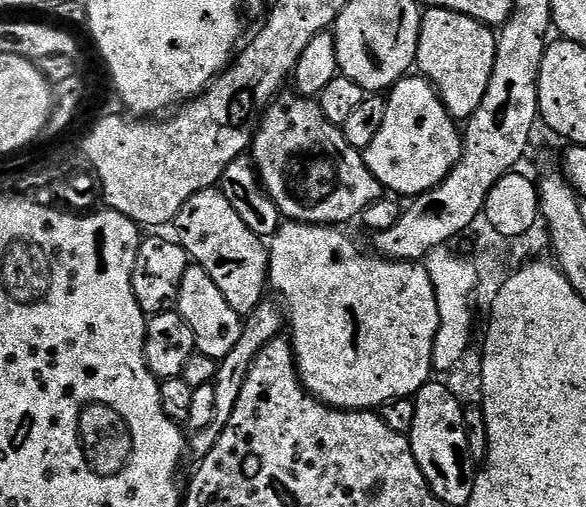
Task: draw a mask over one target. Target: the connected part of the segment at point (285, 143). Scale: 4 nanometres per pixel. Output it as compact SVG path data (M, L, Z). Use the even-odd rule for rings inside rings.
M292 90L281 92L265 110L256 128L256 137L252 140L250 159L256 167L256 173L260 175L260 185L275 202L281 217L288 222L345 226L355 216L356 219L363 217L364 211L382 196L381 186L374 174L370 174L361 149L346 142L343 127L331 124L315 99L301 96Z

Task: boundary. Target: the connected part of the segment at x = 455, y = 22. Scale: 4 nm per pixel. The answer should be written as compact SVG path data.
M428 8L421 15L415 67L419 75L435 86L453 120L467 122L474 110L482 106L494 70L497 39L497 33L489 25L461 12Z

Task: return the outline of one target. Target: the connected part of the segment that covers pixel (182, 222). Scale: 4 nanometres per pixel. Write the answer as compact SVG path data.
M219 187L207 188L190 197L176 216L174 228L177 232L175 235L183 248L188 251L189 257L195 263L200 264L202 270L206 270L206 274L210 274L210 278L214 278L218 290L222 290L226 302L230 302L230 306L234 306L236 312L247 314L253 312L261 304L265 299L264 288L266 292L269 287L268 248L265 241L261 237L255 236L250 230L250 226L246 226L246 222L242 222L242 218L238 218L234 206L230 206L226 194L222 194Z

